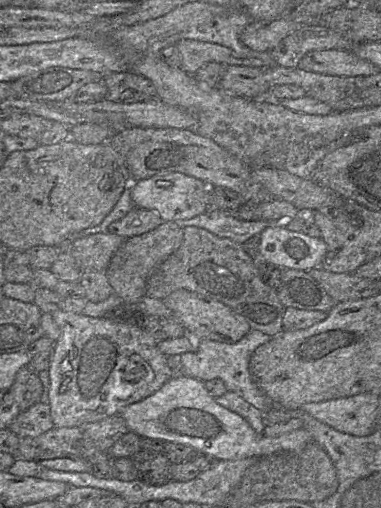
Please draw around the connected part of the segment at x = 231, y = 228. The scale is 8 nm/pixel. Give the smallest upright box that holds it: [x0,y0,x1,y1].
[175,210,283,244]

